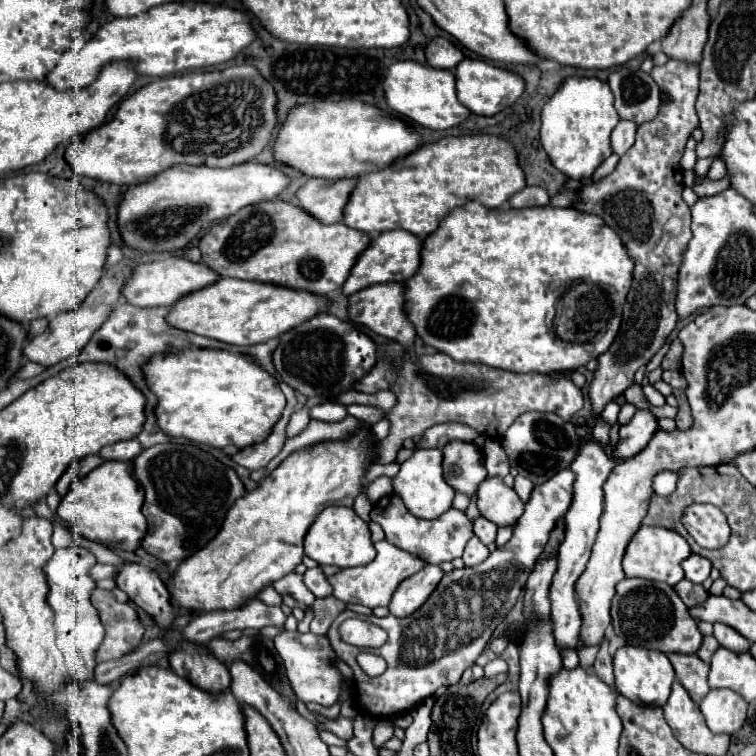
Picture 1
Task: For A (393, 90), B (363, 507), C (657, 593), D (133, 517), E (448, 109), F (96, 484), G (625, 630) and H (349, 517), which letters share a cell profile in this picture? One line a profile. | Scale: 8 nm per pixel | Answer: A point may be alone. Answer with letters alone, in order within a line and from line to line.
A E
B
C G
D F
H

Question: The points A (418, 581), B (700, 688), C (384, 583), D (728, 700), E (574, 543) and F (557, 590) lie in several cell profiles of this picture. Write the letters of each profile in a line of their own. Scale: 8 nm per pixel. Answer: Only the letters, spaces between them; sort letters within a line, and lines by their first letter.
A
B
C
D
E F

